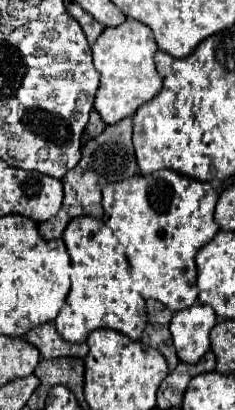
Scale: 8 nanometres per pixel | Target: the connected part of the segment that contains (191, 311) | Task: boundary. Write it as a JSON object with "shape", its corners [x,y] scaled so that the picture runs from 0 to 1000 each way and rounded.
{"shape":[[[821,741],[787,756],[762,756],[728,790],[728,824],[770,883],[821,888],[864,873],[889,854],[889,810],[923,790],[923,766],[872,741]]]}

